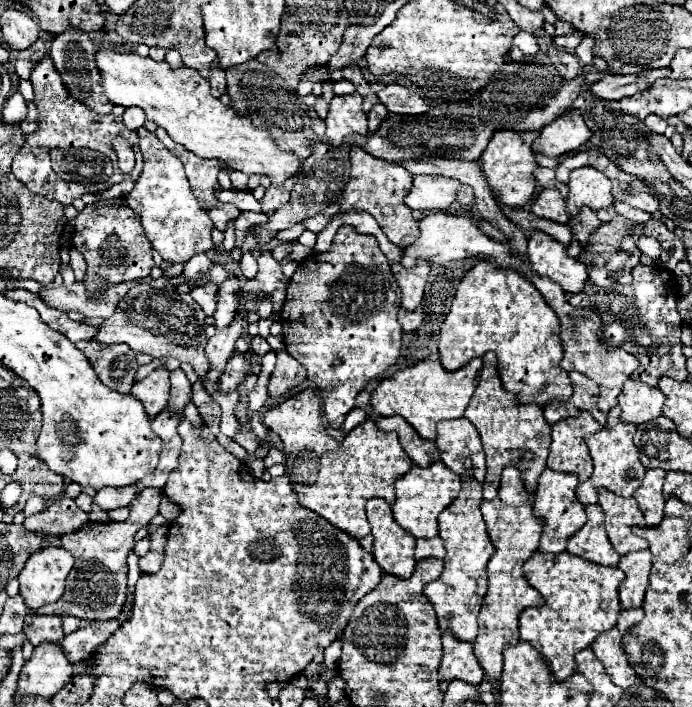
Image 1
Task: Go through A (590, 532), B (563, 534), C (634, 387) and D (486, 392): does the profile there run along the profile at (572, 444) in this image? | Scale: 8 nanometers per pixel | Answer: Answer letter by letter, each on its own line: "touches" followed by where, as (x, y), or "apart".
A: apart
B: touches (564, 472)
C: apart
D: touches (550, 438)

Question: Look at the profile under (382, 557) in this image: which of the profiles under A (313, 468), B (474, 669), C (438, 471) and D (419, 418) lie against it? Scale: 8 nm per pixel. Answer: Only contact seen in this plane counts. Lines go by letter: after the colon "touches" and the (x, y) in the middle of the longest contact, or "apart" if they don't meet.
A: touches (365, 510)
B: apart
C: touches (399, 524)
D: apart

